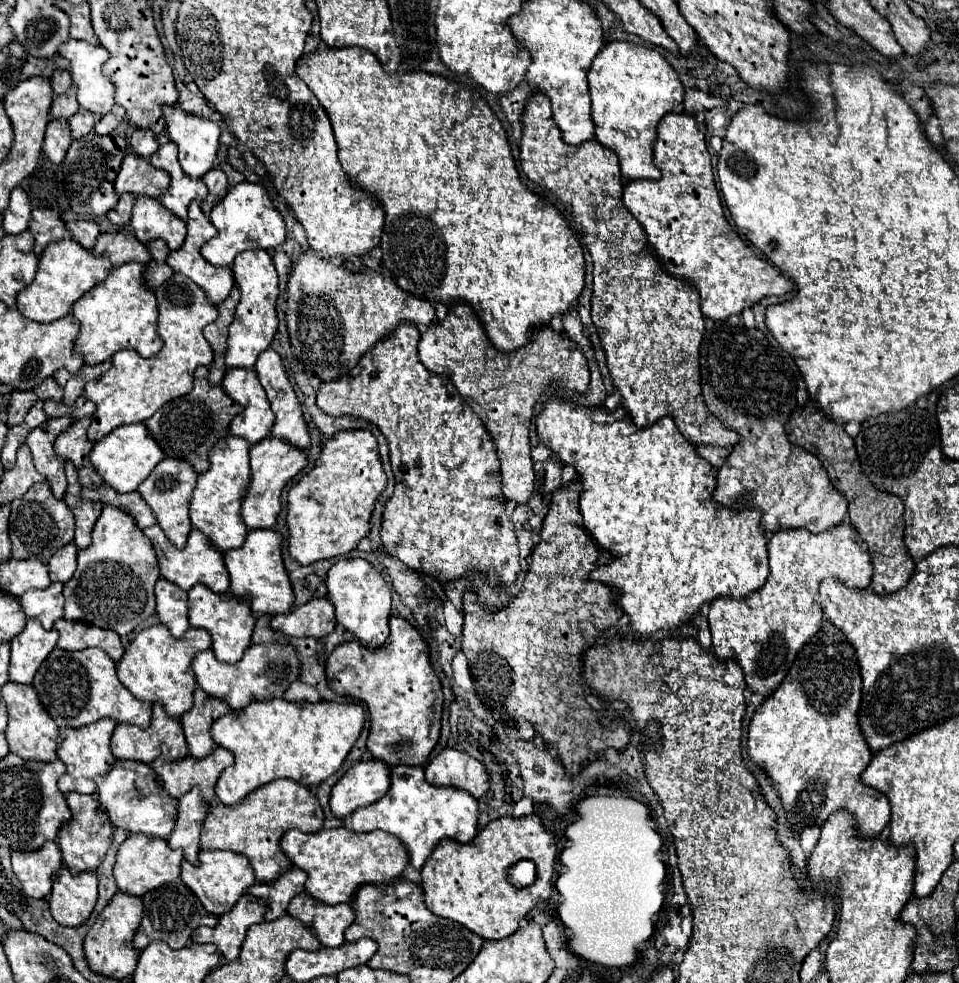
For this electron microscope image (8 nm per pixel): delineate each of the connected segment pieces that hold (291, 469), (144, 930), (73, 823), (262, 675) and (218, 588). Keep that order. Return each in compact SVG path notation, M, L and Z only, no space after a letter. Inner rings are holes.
M266 437L258 441L250 451L250 467L252 467L252 481L250 489L242 503L242 517L248 529L270 529L276 523L280 513L280 495L286 483L296 477L308 465L308 455L304 449L286 443L284 439Z
M176 879L168 885L162 885L154 891L148 891L142 897L142 901L144 901L144 917L142 917L142 923L140 923L138 933L134 937L136 949L144 949L152 941L164 941L172 949L184 949L196 927L200 927L200 925L216 927L216 923L218 923L218 915L208 913L202 907L202 903L198 901L198 897L180 879Z
M68 793L66 803L70 807L70 821L62 823L58 831L58 845L62 851L64 865L72 873L82 873L82 871L94 871L106 857L112 839L114 839L114 827L108 823L108 815L100 811L96 795L82 795L82 793Z
M260 643L260 645L250 645L244 651L244 657L236 663L218 661L212 649L200 651L194 657L192 669L196 673L200 689L204 689L208 695L216 699L226 701L234 711L240 711L254 701L268 701L274 697L282 697L286 689L300 677L300 657L290 643Z
M160 525L146 527L144 535L152 541L152 547L154 547L154 551L158 555L158 561L160 561L160 573L162 573L164 579L168 579L170 583L182 587L184 591L190 591L196 583L202 583L202 585L210 587L214 593L226 593L228 591L230 575L228 575L228 569L224 565L224 555L222 555L222 551L212 547L212 543L208 541L208 537L202 531L192 529L190 539L188 539L184 549L174 547L172 541L164 535Z

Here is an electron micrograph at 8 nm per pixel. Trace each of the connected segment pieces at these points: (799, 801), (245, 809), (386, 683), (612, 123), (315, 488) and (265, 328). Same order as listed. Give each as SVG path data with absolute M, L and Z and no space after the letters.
M824 619L820 631L798 651L780 687L776 687L776 691L772 691L772 695L766 697L766 701L754 713L748 733L748 755L774 781L774 789L778 791L788 811L792 831L802 833L804 827L828 819L828 815L838 809L848 809L856 817L858 831L862 837L880 835L882 829L888 825L890 803L886 795L874 791L872 787L866 787L860 779L862 771L872 759L872 751L864 741L864 735L858 725L860 701L862 677L856 651L848 643L846 635L828 619Z
M292 779L272 781L242 799L236 805L216 803L210 807L210 813L202 827L200 847L202 849L228 849L248 857L254 875L262 883L270 883L278 875L286 873L292 863L280 847L282 835L296 827L304 833L320 831L324 823L324 813L318 803L318 797L304 785Z
M400 615L390 617L390 641L382 647L366 647L360 641L344 641L340 643L326 663L328 683L334 691L342 695L350 695L362 699L370 711L370 735L368 735L368 751L374 759L386 761L390 767L396 765L424 765L430 751L438 743L440 737L440 721L442 721L442 683L430 665L430 649L422 635Z
M612 41L594 57L588 83L596 141L616 151L626 179L660 179L662 173L652 161L656 127L660 119L674 111L684 99L684 87L674 67L650 47Z
M368 429L342 431L332 441L324 441L314 469L288 493L286 523L290 531L290 555L298 563L316 563L356 549L360 539L370 531L370 517L384 489L386 473L380 463L378 441Z
M252 249L236 255L232 265L234 279L240 287L242 299L236 309L236 317L230 325L228 335L228 351L226 351L226 365L228 367L244 367L254 369L258 355L270 347L272 337L278 329L276 317L276 297L278 297L278 273L274 269L272 257L264 249Z

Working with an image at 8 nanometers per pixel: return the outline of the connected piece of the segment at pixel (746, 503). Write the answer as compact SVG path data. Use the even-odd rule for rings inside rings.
M766 297L760 301L762 311L756 311L758 325L754 329L746 329L740 315L720 321L724 325L708 333L708 341L700 347L704 401L726 427L732 427L740 435L718 469L714 501L730 507L762 509L762 527L768 533L794 527L820 533L844 521L848 501L830 483L822 461L786 439L784 425L796 407L796 389L802 375L794 359L764 325L764 309L778 301L782 299Z

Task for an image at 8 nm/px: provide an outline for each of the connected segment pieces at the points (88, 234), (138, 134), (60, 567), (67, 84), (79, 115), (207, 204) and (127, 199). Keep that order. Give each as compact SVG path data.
M76 219L76 221L70 221L66 224L67 229L72 231L72 237L86 249L92 249L94 243L96 243L96 237L100 233L98 229L98 223L92 221L92 219Z
M134 129L130 139L130 151L140 157L150 157L158 149L158 137L148 129Z
M68 543L64 547L60 547L60 551L56 551L50 561L48 561L48 569L50 569L50 579L52 581L60 581L66 583L72 573L76 571L76 545Z
M56 69L54 75L52 75L52 87L54 87L54 93L56 95L66 93L72 87L72 75L70 75L70 71Z
M78 109L76 115L70 117L72 137L74 137L74 139L82 139L84 135L88 135L88 133L94 129L94 125L96 125L96 121L98 121L100 117L102 117L102 115L98 115L98 113L92 113L92 111L86 111L86 109Z
M212 169L208 171L208 175L204 175L204 183L208 185L210 191L208 191L208 197L202 201L202 211L210 215L212 207L228 193L228 179L222 169Z
M124 193L120 195L118 205L108 211L108 219L120 227L128 227L130 225L130 217L132 217L132 207L134 207L134 195L132 193Z

